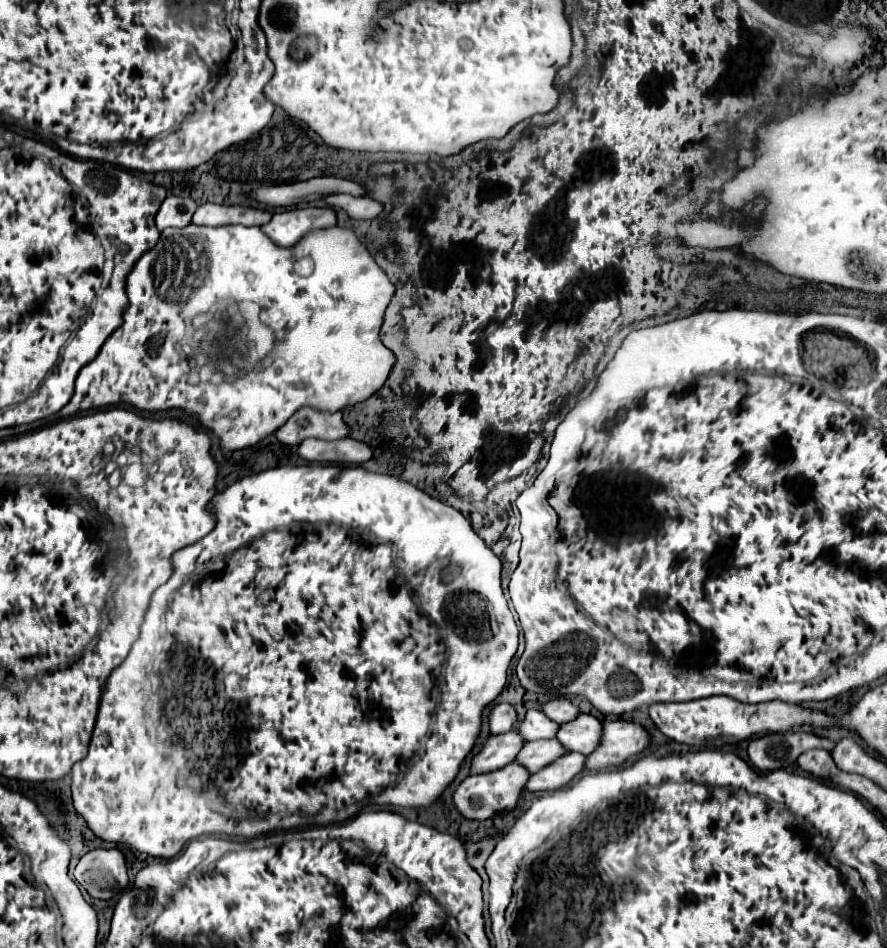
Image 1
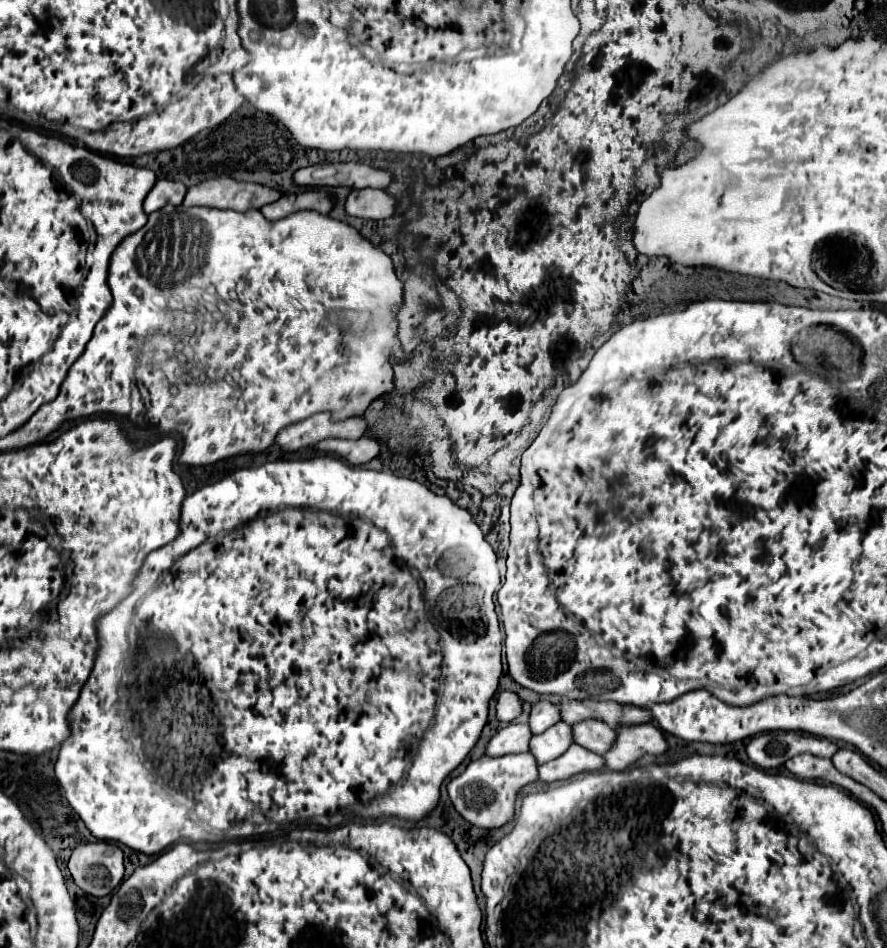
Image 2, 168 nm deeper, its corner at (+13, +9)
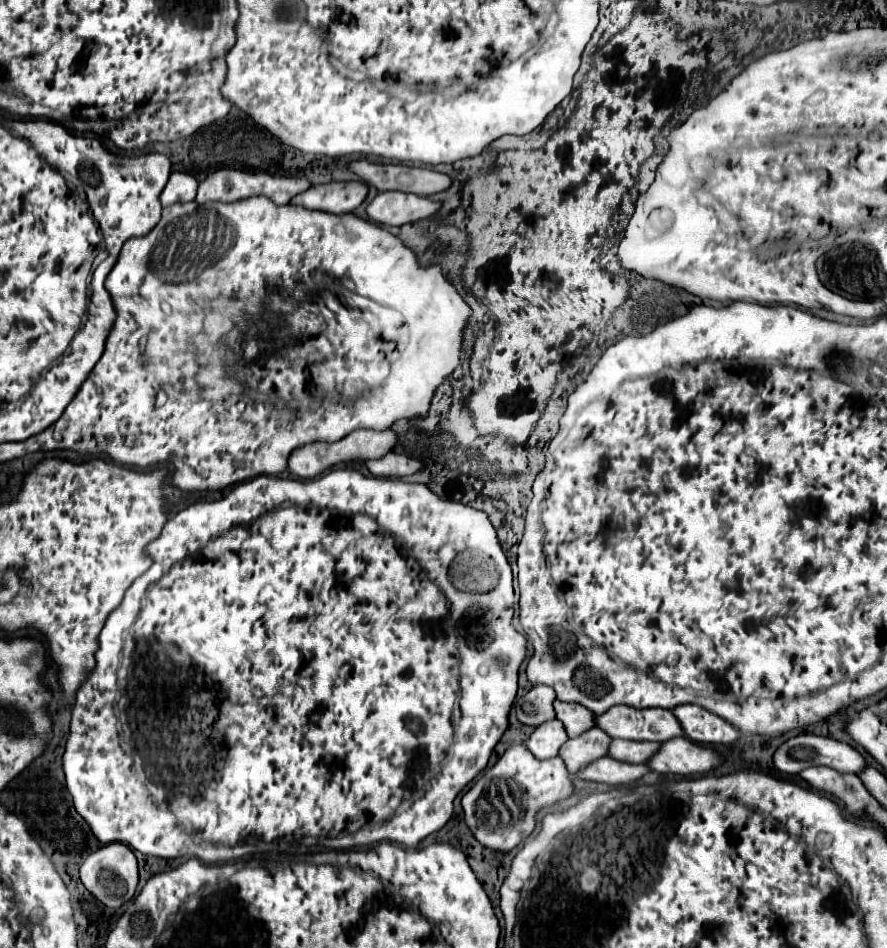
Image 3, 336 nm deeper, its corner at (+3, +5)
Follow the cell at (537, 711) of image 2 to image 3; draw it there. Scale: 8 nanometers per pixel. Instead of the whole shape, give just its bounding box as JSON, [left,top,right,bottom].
[554,700,596,738]

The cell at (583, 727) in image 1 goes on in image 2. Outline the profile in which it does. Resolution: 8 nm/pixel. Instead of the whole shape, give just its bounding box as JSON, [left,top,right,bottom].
[572,718,614,754]

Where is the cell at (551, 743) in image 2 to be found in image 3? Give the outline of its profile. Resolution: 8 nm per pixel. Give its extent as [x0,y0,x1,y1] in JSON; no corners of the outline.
[560,730,612,774]

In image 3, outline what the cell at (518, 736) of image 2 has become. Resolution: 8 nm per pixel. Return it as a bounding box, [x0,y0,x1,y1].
[526,720,568,760]

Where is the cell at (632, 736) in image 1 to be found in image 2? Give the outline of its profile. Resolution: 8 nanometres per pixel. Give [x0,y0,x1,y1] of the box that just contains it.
[602,724,668,770]

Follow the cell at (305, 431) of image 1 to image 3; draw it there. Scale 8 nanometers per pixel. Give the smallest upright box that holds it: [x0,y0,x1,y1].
[288,430,398,478]

